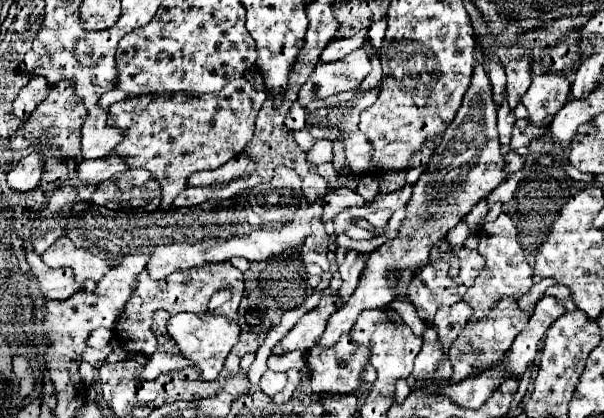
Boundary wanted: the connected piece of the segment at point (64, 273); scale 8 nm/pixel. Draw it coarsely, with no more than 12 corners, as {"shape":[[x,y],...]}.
{"shape":[[33,251],[27,263],[47,299],[83,289],[69,267],[51,269]]}

